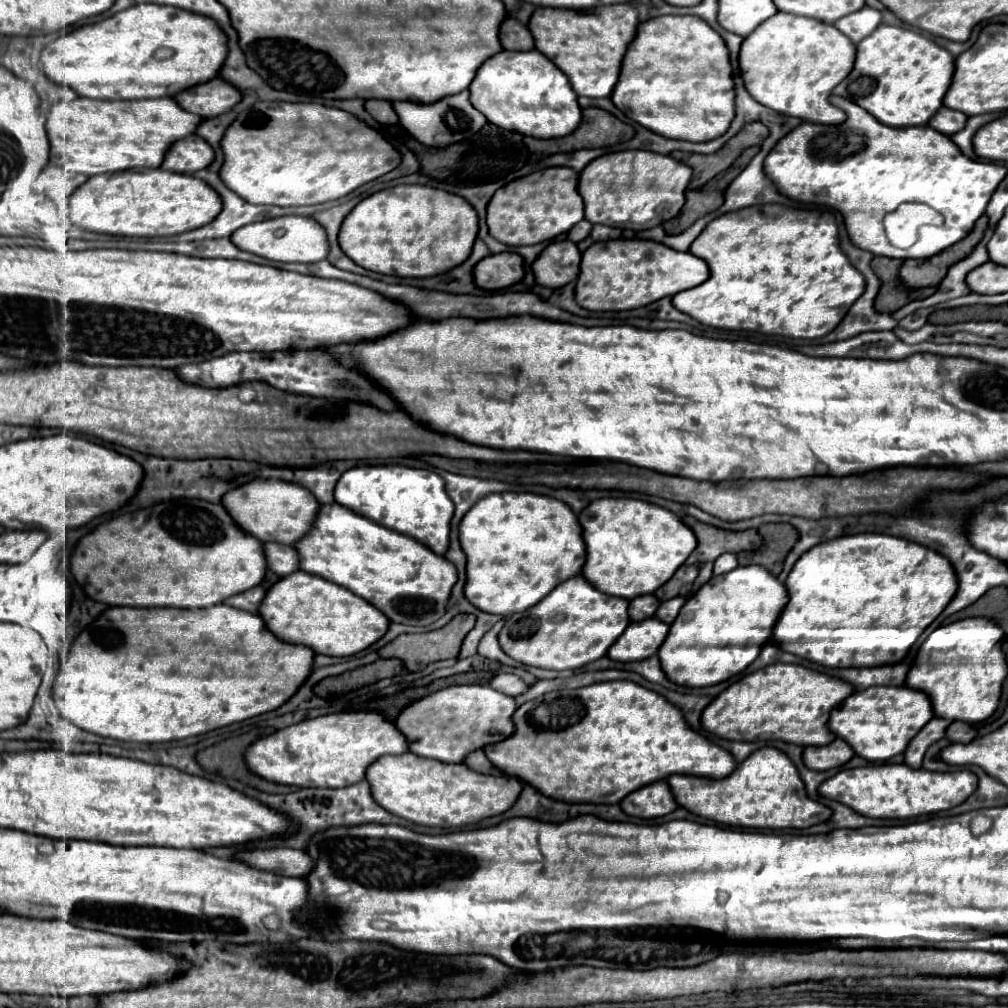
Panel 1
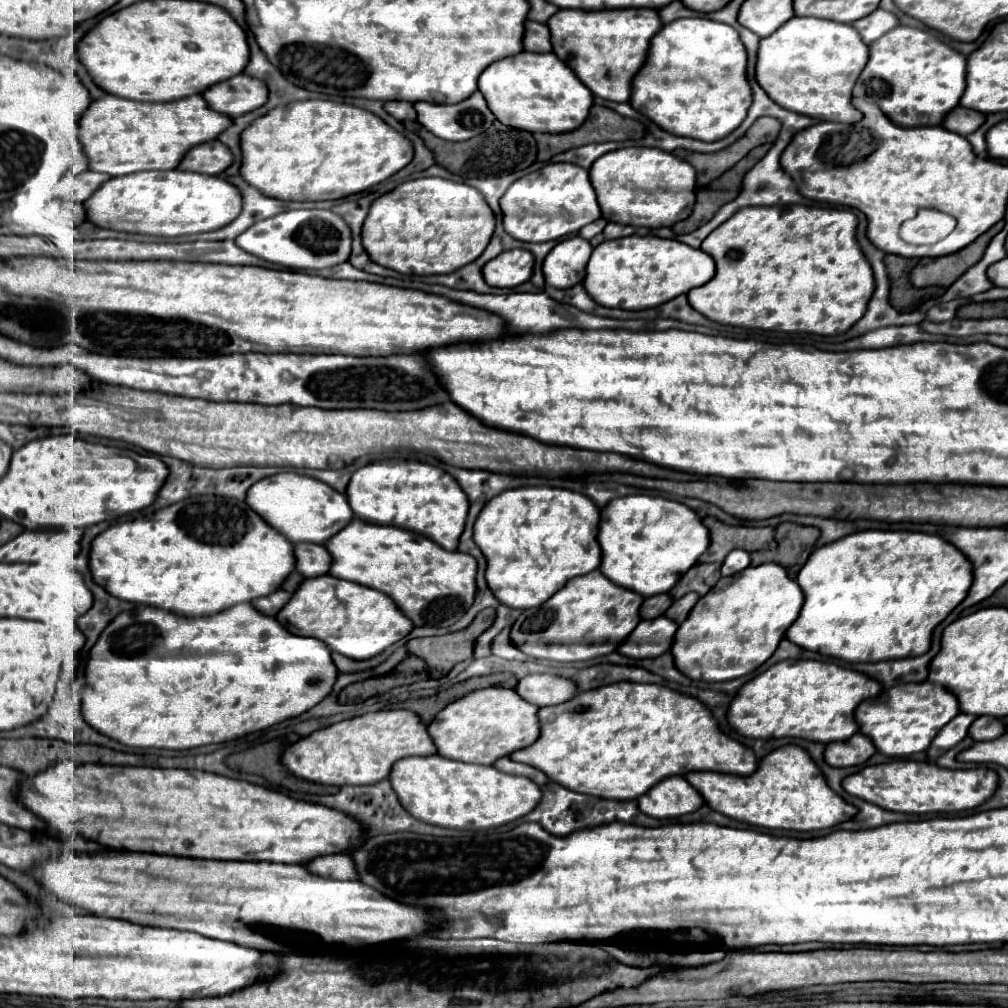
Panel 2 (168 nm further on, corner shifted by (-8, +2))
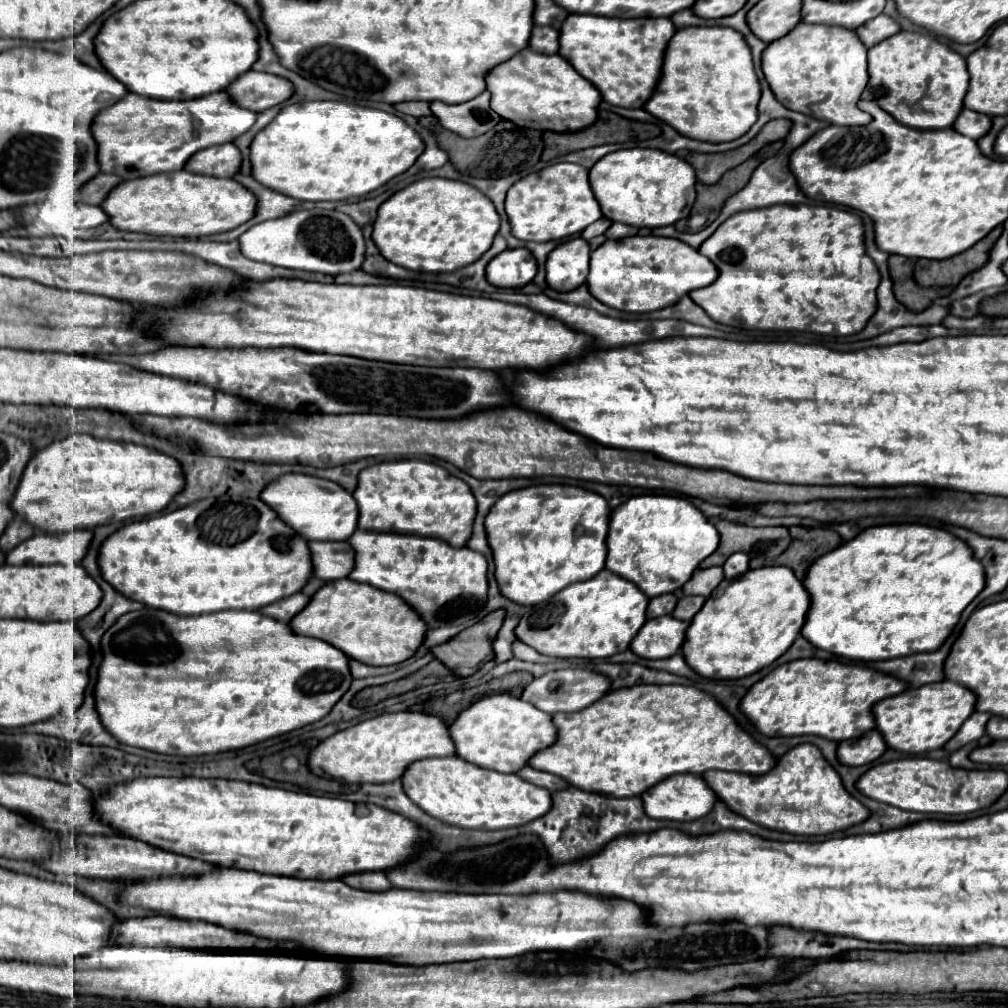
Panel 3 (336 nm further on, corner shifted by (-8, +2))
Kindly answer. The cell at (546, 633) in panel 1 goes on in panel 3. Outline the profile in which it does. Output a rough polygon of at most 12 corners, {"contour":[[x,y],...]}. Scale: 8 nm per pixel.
{"contour":[[603,569],[521,617],[547,657],[629,647],[649,597]]}

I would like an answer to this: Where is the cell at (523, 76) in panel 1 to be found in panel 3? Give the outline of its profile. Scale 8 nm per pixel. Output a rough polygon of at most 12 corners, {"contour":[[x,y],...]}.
{"contour":[[527,47],[485,77],[519,127],[581,131],[601,93]]}

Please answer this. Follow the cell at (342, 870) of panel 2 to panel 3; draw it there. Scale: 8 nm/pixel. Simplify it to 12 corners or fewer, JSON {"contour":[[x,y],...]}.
{"contour":[[363,871],[341,877],[343,883],[363,891],[391,887],[383,871]]}

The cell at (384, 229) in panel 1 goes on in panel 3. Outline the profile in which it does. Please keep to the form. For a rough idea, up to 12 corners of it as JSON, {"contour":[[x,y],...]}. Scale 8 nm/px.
{"contour":[[421,179],[377,209],[379,253],[449,273],[493,243],[473,185]]}

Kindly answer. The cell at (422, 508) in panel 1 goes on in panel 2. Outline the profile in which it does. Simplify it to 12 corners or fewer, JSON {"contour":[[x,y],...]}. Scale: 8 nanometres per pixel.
{"contour":[[415,458],[357,469],[357,519],[457,549],[469,511],[449,473]]}

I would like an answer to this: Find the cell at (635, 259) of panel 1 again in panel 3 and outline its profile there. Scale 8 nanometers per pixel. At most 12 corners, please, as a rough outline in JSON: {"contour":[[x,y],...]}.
{"contour":[[637,235],[591,253],[587,287],[649,313],[711,285],[687,243]]}

